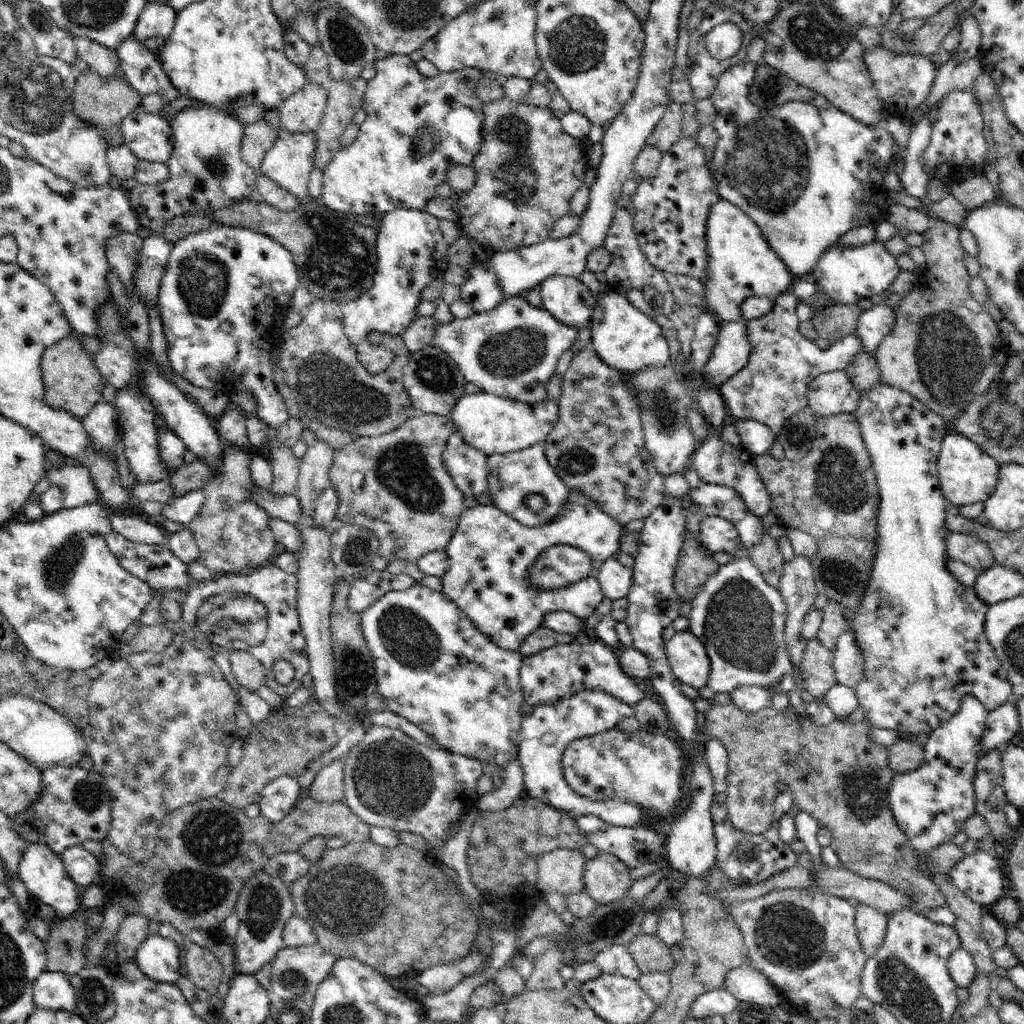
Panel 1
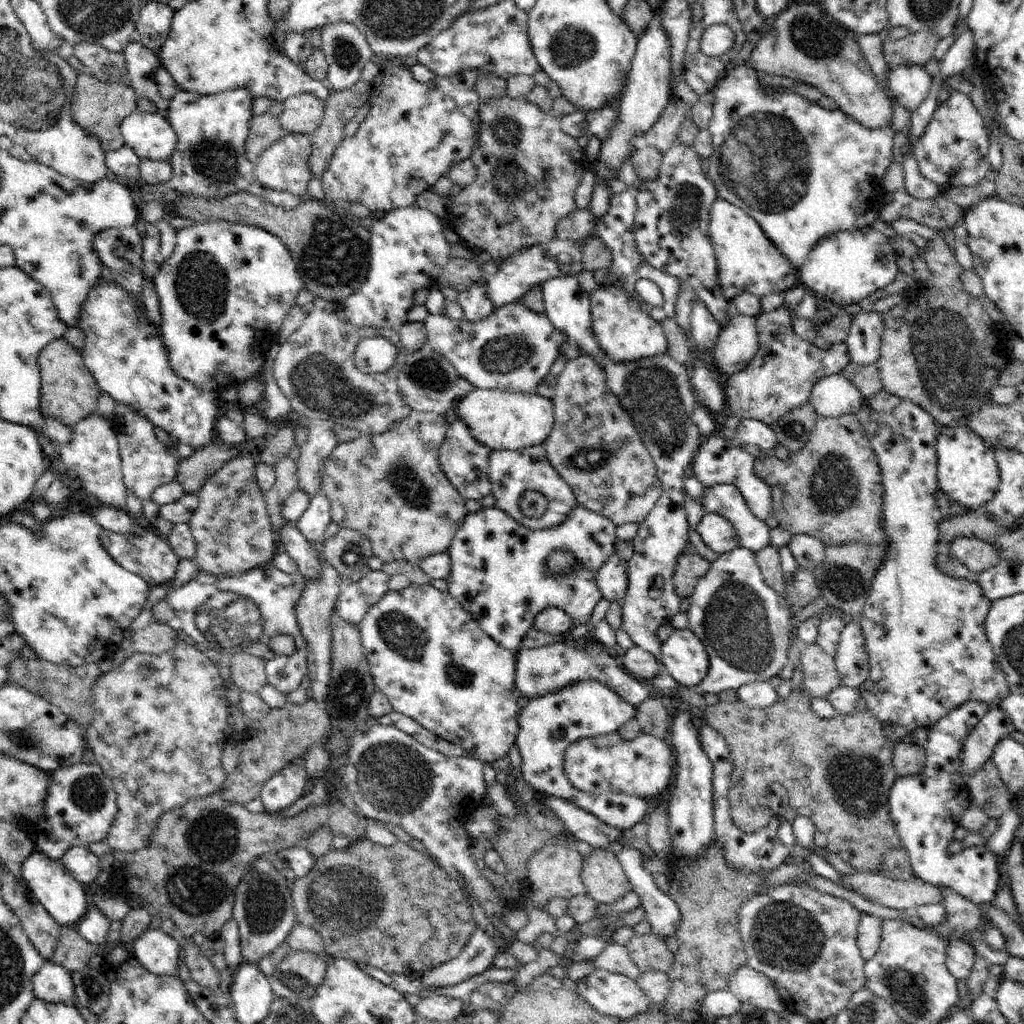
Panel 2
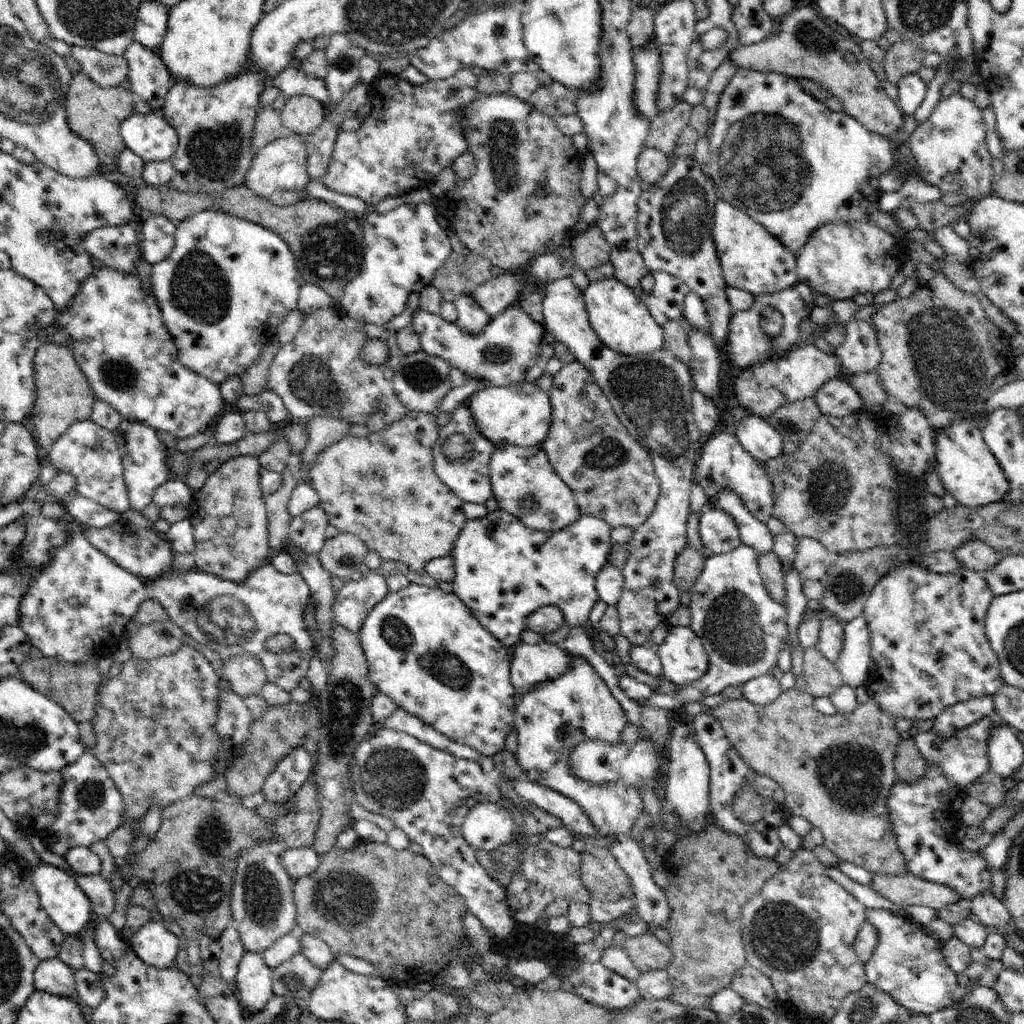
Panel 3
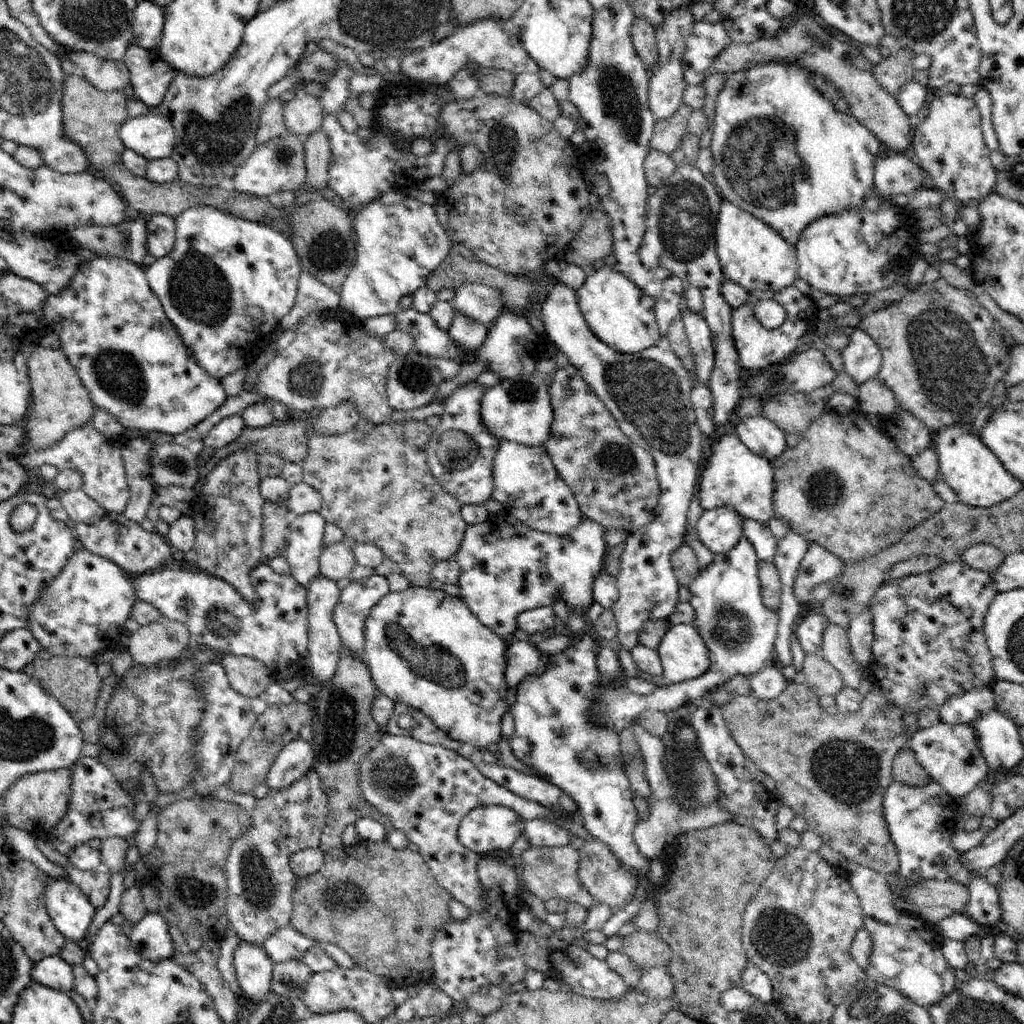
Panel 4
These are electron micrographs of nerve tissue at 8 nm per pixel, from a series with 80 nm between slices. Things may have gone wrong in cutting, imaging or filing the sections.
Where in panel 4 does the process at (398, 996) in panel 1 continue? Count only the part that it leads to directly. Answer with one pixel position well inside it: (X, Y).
(357, 990)

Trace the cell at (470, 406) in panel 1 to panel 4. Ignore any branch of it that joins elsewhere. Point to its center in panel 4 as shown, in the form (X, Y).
(519, 411)

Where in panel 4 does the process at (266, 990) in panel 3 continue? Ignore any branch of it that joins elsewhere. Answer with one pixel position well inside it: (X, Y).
(254, 968)

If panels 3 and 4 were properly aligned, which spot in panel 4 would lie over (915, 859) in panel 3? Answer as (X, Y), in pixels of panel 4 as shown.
(915, 859)

